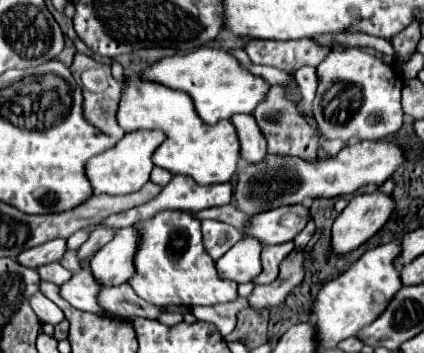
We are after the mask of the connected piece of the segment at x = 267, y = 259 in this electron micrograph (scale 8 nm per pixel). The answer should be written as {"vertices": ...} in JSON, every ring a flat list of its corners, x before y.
{"vertices":[[285,242,281,246,263,246,261,252,261,262,263,262,263,272,253,280,255,284,269,284,277,278,279,274,279,264,281,260,295,248,293,242]]}

